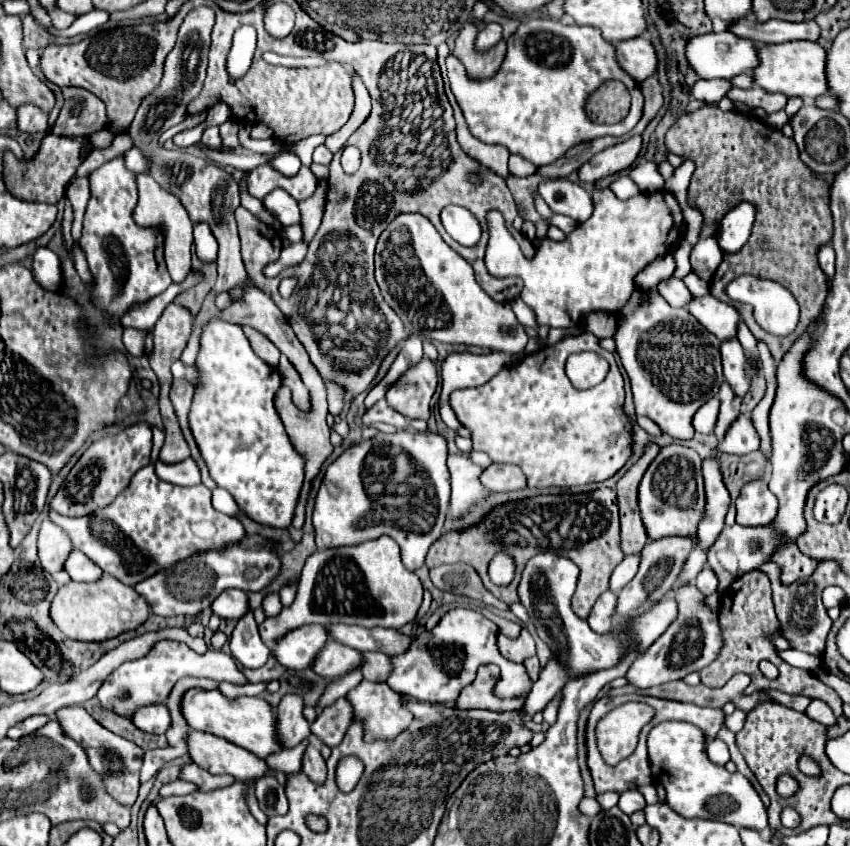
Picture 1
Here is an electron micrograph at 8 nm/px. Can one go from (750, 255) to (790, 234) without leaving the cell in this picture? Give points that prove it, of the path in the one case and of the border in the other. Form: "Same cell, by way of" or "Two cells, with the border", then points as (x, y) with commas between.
Same cell, by way of (770, 246)

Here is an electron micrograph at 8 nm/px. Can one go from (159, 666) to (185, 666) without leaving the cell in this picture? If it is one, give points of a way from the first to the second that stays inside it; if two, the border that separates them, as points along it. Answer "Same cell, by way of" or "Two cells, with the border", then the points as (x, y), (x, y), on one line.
Same cell, by way of (172, 664)

